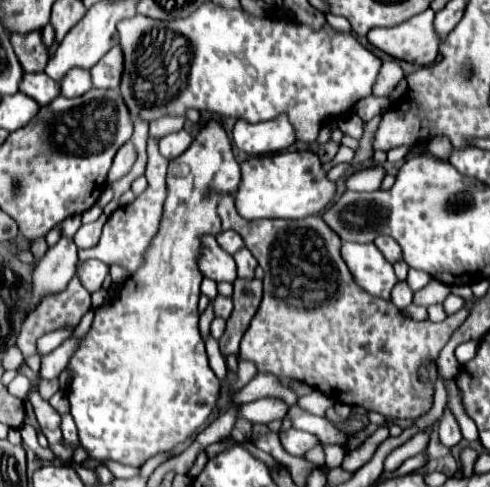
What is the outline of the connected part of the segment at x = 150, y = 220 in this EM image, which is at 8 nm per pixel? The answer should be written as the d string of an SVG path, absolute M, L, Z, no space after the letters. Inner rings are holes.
M149 138L147 142L147 180L149 180L149 188L137 196L131 204L127 204L125 208L117 208L109 220L103 226L103 234L96 246L89 250L79 250L79 262L89 260L89 258L97 258L103 260L107 266L111 264L119 264L125 266L131 274L141 266L143 262L143 252L149 248L151 238L155 236L157 228L159 228L159 220L161 220L161 212L163 212L163 202L167 196L167 188L165 188L165 174L167 174L167 160L159 154L159 140L157 138ZM125 224L125 228L123 228Z

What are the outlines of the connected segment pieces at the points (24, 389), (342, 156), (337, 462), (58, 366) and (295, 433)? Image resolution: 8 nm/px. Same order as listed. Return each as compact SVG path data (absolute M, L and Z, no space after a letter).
M17 376L7 388L9 388L9 392L13 394L13 396L17 396L17 398L21 398L21 400L25 400L25 396L27 396L27 392L29 392L29 378L25 378L25 376Z
M341 146L341 148L339 148L339 152L337 152L337 156L335 156L331 162L323 164L323 169L325 172L328 172L334 166L337 166L337 164L341 164L341 162L351 162L351 160L353 160L353 156L355 156L355 152L353 152L351 148Z
M323 446L325 448L325 462L327 462L327 466L329 468L337 468L337 466L341 466L341 462L343 462L343 456L347 454L347 450L343 448L343 446Z
M67 340L59 348L55 348L53 352L45 354L41 358L41 370L39 370L41 378L57 378L65 370L67 362L71 360L71 356L77 348L77 342L79 340Z
M289 428L287 432L281 432L279 438L281 438L283 448L285 448L289 454L293 454L293 456L303 456L309 448L321 444L315 436L311 436L311 434L307 434L307 432L301 432L301 430L297 430L297 428Z

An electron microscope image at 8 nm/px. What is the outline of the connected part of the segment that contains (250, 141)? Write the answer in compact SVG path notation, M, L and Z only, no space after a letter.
M279 114L277 118L269 122L237 122L233 128L233 142L239 150L243 150L249 156L261 156L271 152L281 152L289 148L297 140L293 124L285 114Z

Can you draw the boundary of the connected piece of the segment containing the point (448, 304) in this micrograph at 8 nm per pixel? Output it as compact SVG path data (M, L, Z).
M449 294L449 296L445 298L443 306L445 306L445 312L447 312L447 314L451 314L451 312L457 312L457 310L461 310L461 306L465 306L465 300L463 300L461 296Z

